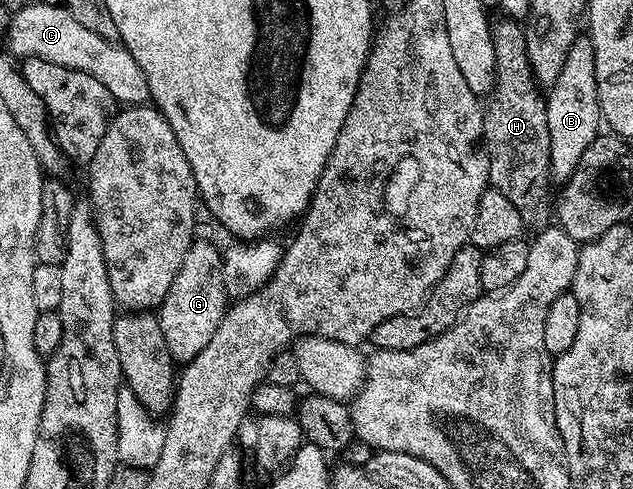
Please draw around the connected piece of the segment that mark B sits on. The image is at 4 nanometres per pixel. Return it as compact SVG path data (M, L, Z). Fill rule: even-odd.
M579 38L572 42L568 58L564 58L564 66L560 66L560 78L549 85L546 113L550 139L550 175L555 181L564 182L574 173L584 150L592 146L604 124L596 94L596 64L589 38Z

